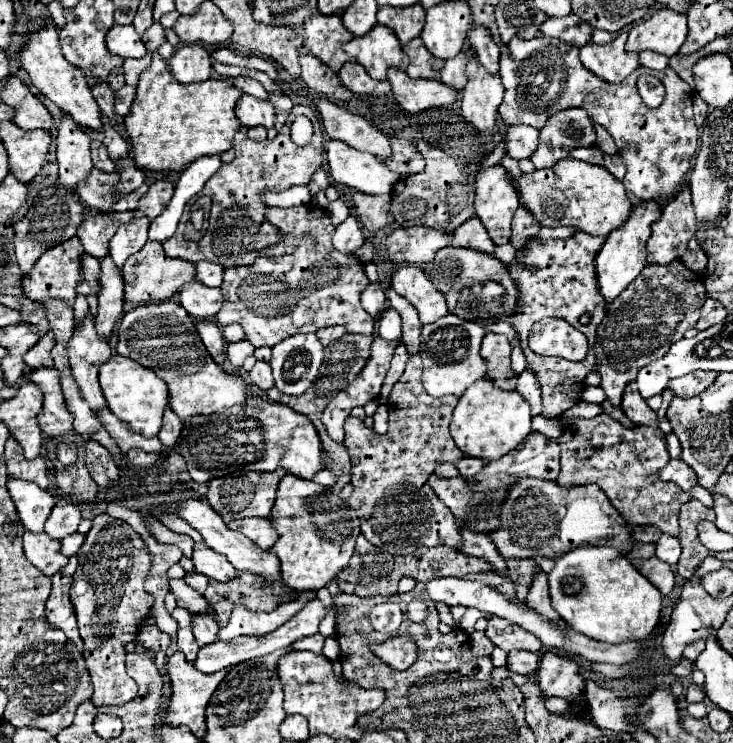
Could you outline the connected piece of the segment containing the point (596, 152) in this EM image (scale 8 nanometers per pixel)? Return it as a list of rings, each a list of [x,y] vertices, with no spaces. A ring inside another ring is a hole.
[[[586,147],[586,149],[576,149],[570,157],[578,159],[578,161],[586,161],[592,165],[604,165],[604,155],[600,153],[600,149],[596,147]]]

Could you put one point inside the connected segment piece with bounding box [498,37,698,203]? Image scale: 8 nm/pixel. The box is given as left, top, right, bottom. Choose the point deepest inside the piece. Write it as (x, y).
(658, 145)

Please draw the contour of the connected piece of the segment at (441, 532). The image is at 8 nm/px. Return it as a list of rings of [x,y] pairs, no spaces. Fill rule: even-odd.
[[[418,355],[410,357],[406,363],[406,371],[400,377],[400,381],[394,385],[392,395],[390,395],[390,429],[386,435],[374,433],[372,428],[368,428],[363,421],[358,421],[356,417],[348,417],[344,429],[346,429],[346,439],[344,445],[350,455],[352,463],[352,495],[348,499],[350,509],[356,511],[358,517],[368,517],[368,513],[378,513],[360,519],[362,523],[362,535],[382,551],[390,555],[408,555],[416,547],[436,547],[436,545],[448,545],[454,549],[462,547],[462,537],[460,537],[460,525],[454,519],[452,511],[444,507],[442,501],[426,501],[426,499],[436,499],[434,491],[428,489],[428,477],[434,473],[436,465],[440,463],[458,463],[464,455],[456,447],[456,443],[450,437],[449,425],[452,413],[458,399],[454,395],[446,395],[440,399],[434,399],[426,393],[420,381],[422,375],[422,359]]]

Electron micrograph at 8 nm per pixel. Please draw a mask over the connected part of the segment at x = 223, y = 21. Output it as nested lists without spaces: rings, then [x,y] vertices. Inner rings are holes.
[[[204,1],[204,5],[200,5],[200,9],[196,9],[192,15],[180,15],[174,25],[174,31],[182,43],[204,45],[218,45],[228,41],[232,29],[232,21],[228,21],[212,1]]]

